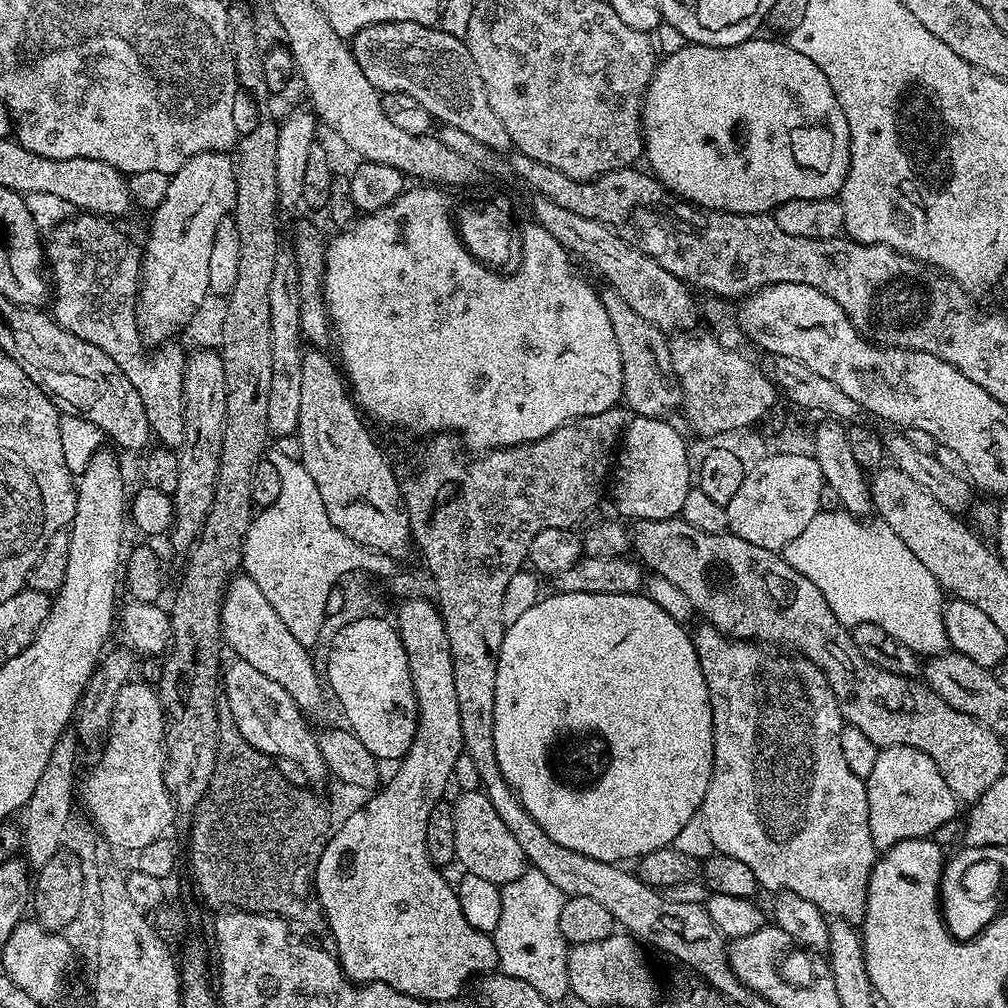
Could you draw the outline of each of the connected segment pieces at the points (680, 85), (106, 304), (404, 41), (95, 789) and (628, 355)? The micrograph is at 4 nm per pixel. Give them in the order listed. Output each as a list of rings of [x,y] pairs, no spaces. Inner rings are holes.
[[[753,38],[742,42],[738,46],[726,46],[725,48],[688,42],[683,45],[685,48],[680,48],[677,52],[670,53],[665,60],[663,57],[663,59],[657,63],[656,72],[652,75],[648,92],[644,95],[644,108],[640,111],[640,126],[644,133],[643,155],[646,157],[646,160],[648,156],[649,166],[647,165],[647,167],[650,169],[651,175],[655,176],[669,192],[676,193],[681,200],[687,203],[718,212],[763,212],[768,214],[782,202],[790,202],[791,200],[826,200],[835,197],[837,193],[839,193],[840,187],[846,182],[846,174],[850,166],[850,126],[846,122],[846,116],[842,114],[842,106],[838,106],[838,100],[834,98],[834,90],[830,90],[830,82],[826,82],[826,74],[822,74],[822,70],[818,70],[818,66],[814,66],[814,62],[810,62],[810,58],[806,58],[806,54],[798,54],[798,50],[794,50],[783,39],[760,39],[761,38]]]
[[[73,214],[69,220],[64,220],[47,233],[44,244],[44,255],[47,267],[50,269],[50,292],[56,301],[50,307],[50,315],[70,334],[98,346],[115,364],[123,368],[126,378],[138,390],[142,398],[142,406],[149,419],[151,435],[161,445],[170,449],[179,449],[183,442],[186,425],[183,421],[183,377],[186,352],[176,345],[176,342],[161,344],[155,350],[149,351],[140,338],[140,327],[136,321],[138,301],[140,299],[140,261],[142,252],[132,245],[132,240],[124,232],[115,228],[113,221],[107,216],[91,214]]]
[[[414,22],[371,24],[351,37],[350,47],[358,66],[362,66],[362,74],[366,74],[381,93],[409,95],[441,125],[449,124],[464,130],[490,149],[507,149],[512,139],[486,98],[486,86],[474,66],[474,58],[470,58],[467,44],[459,35],[451,36],[442,29],[440,26],[427,28]]]
[[[129,682],[122,686],[114,703],[112,725],[107,732],[108,752],[99,753],[100,761],[84,784],[84,804],[88,807],[89,818],[100,831],[97,833],[108,840],[114,849],[129,848],[132,854],[139,852],[142,846],[150,846],[154,838],[165,835],[174,817],[172,795],[164,785],[164,705],[160,703],[155,687],[139,683]]]
[[[605,287],[600,297],[602,306],[606,306],[606,318],[610,318],[610,326],[614,330],[614,338],[618,338],[618,354],[622,358],[622,378],[624,379],[624,390],[622,393],[623,403],[629,413],[637,416],[659,416],[667,417],[667,412],[679,409],[682,404],[680,394],[680,383],[674,374],[674,362],[670,358],[670,340],[659,328],[641,317],[622,298],[621,294],[615,292],[611,287]]]

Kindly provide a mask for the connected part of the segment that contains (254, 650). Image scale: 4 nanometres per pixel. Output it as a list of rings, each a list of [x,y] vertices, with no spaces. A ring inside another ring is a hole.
[[[237,574],[228,582],[228,588],[224,592],[224,601],[220,607],[220,630],[223,643],[227,647],[229,644],[236,651],[235,655],[239,659],[250,662],[250,666],[254,666],[254,670],[262,670],[262,674],[266,674],[266,678],[274,678],[274,682],[278,682],[278,686],[282,686],[282,690],[286,690],[286,694],[290,694],[290,698],[294,698],[294,702],[299,706],[301,712],[311,714],[323,706],[326,688],[322,683],[321,673],[319,676],[315,666],[312,665],[313,653],[304,648],[302,642],[298,642],[298,638],[294,638],[294,634],[290,634],[290,630],[286,630],[286,622],[282,622],[282,618],[278,618],[278,613],[274,610],[274,606],[270,606],[266,594],[262,594],[262,590],[258,590],[258,582],[254,582],[246,574]]]

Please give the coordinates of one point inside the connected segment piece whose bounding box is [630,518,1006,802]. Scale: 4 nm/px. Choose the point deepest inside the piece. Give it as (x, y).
(747, 592)

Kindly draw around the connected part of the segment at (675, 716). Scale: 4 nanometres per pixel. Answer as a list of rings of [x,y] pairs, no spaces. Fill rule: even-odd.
[[[556,592],[551,595],[530,606],[518,622],[507,625],[504,634],[494,694],[494,750],[498,754],[498,766],[502,766],[506,782],[510,782],[522,806],[526,806],[530,818],[534,818],[558,846],[611,864],[628,862],[624,860],[636,862],[654,850],[671,846],[682,826],[704,807],[706,786],[710,786],[712,773],[712,707],[700,659],[689,629],[684,629],[687,627],[681,621],[670,618],[647,594]]]

